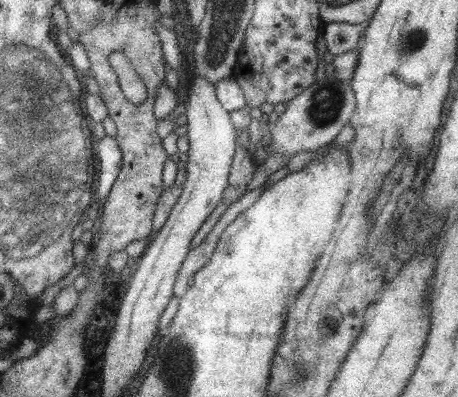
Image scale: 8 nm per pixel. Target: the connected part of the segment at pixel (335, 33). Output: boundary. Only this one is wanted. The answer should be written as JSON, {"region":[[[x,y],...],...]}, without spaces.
{"region":[[[334,22],[322,28],[322,38],[327,44],[327,50],[335,57],[360,47],[363,33],[360,25],[346,22]]]}

